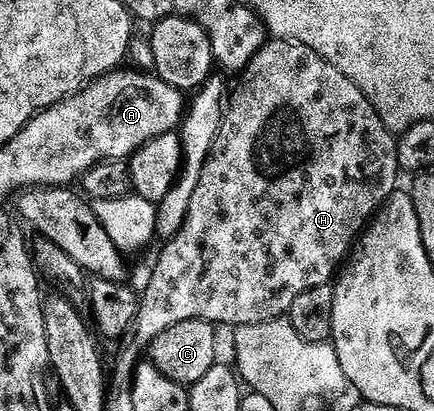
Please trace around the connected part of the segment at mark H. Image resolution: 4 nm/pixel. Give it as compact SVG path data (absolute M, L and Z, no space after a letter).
M278 39L268 40L258 54L248 63L245 72L242 74L243 86L239 89L239 98L235 102L226 106L223 114L223 126L219 128L219 138L215 141L214 147L211 149L211 155L207 158L207 162L203 165L203 170L199 176L197 183L197 191L193 191L193 199L189 203L189 215L185 219L185 223L181 227L181 231L173 240L166 242L159 253L159 258L155 261L155 266L151 269L151 278L147 281L143 293L141 289L141 298L139 300L139 310L135 316L135 324L133 332L130 334L128 345L123 345L121 352L127 357L141 357L151 348L151 344L161 336L165 331L169 331L169 327L173 327L177 323L185 323L186 321L209 321L216 327L222 325L231 325L230 327L238 327L240 325L252 325L253 323L269 323L270 321L278 321L288 316L295 308L295 301L301 295L310 293L312 289L321 287L322 285L331 285L336 280L337 274L344 268L345 262L348 260L349 254L352 252L353 246L356 244L357 238L366 230L369 222L374 218L375 214L382 209L384 203L393 196L400 188L399 177L401 178L401 170L399 168L399 143L393 130L383 122L383 116L379 114L375 104L363 93L359 83L353 79L349 79L345 75L341 75L341 71L337 71L337 67L333 67L333 63L329 63L321 55L317 55L317 51L313 51L304 45L297 45L293 41L280 41Z

